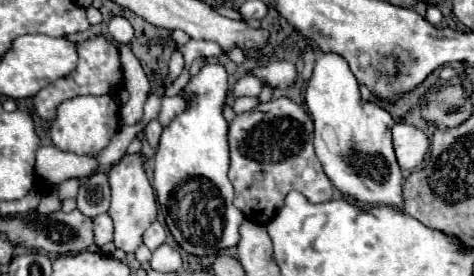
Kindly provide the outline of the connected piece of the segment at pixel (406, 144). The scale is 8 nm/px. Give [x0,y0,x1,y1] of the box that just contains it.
[393,123,431,171]

